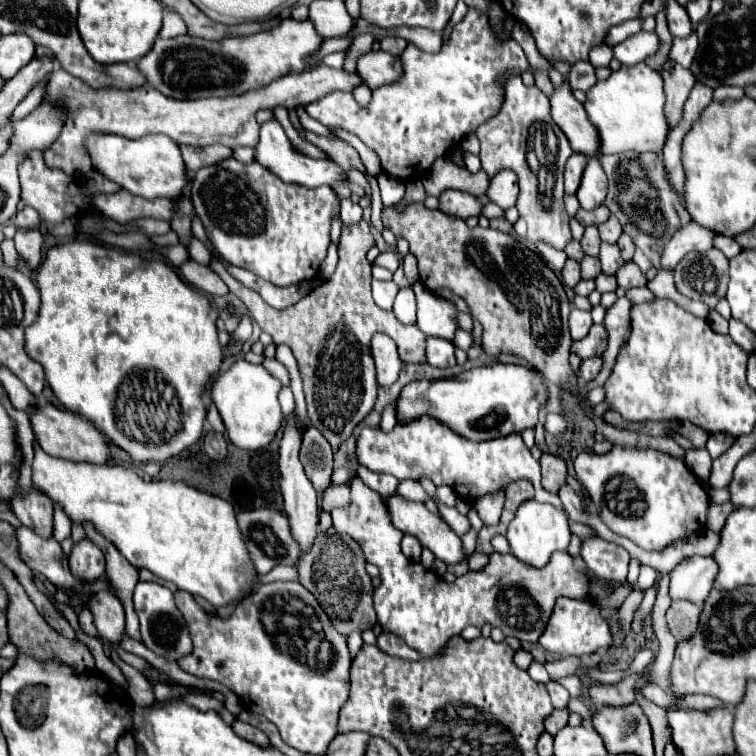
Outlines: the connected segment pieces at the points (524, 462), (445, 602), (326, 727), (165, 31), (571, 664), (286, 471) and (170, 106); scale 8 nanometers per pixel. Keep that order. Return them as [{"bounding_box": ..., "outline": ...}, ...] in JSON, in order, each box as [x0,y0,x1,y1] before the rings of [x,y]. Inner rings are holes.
[{"bounding_box":[356,417,563,508],"outline":[[[420,417],[410,425],[396,425],[390,433],[364,427],[356,443],[356,455],[358,465],[364,465],[378,473],[390,473],[396,479],[418,481],[422,475],[426,475],[436,485],[450,485],[468,505],[474,505],[474,501],[482,495],[498,491],[512,481],[528,479],[534,486],[536,501],[563,508],[558,495],[550,495],[542,487],[540,463],[530,455],[530,449],[524,445],[518,433],[492,441],[472,443],[464,437],[454,435],[438,421],[430,417]]]},{"bounding_box":[332,477,592,657],"outline":[[[352,477],[350,481],[350,505],[332,509],[332,523],[338,533],[348,533],[362,545],[368,563],[380,567],[382,583],[374,589],[374,609],[382,629],[400,635],[422,657],[436,657],[452,635],[460,635],[468,625],[482,627],[486,621],[492,627],[500,627],[504,635],[536,643],[560,595],[588,601],[592,597],[588,575],[576,571],[574,557],[568,551],[554,553],[548,565],[540,569],[524,565],[512,553],[492,553],[484,569],[468,571],[454,583],[446,583],[432,569],[424,569],[422,563],[404,557],[400,551],[404,533],[392,525],[384,499],[366,487],[360,477]]]},{"bounding_box":[174,581,352,751],"outline":[[[274,581],[260,585],[252,595],[240,601],[240,605],[228,619],[208,615],[194,603],[192,595],[186,591],[176,591],[174,601],[188,625],[194,645],[192,653],[178,661],[180,669],[190,675],[226,685],[238,695],[248,711],[272,721],[278,727],[284,743],[296,747],[298,751],[328,751],[328,745],[336,737],[336,721],[340,709],[350,697],[352,657],[348,651],[348,637],[340,637],[340,633],[332,629],[332,621],[328,621],[328,615],[320,609],[320,603],[316,601],[316,597],[312,597],[312,593],[308,593],[308,589],[304,589],[298,581]],[[294,597],[316,611],[322,621],[325,638],[332,645],[334,657],[323,672],[292,659],[286,649],[276,645],[274,635],[270,635],[270,631],[262,623],[264,611],[284,611],[284,605],[296,605]]]},{"bounding_box":[160,9,188,39],"outline":[[[164,9],[164,25],[162,25],[162,31],[160,31],[160,37],[168,39],[168,37],[176,37],[176,35],[184,35],[188,29],[182,21],[182,17],[178,13],[174,13],[172,9]]]},{"bounding_box":[546,657,580,679],"outline":[[[567,657],[562,659],[562,661],[554,661],[554,663],[546,663],[546,669],[550,673],[552,679],[556,677],[564,677],[564,675],[574,675],[580,667],[580,659],[577,657]]]},{"bounding_box":[280,417,318,553],"outline":[[[294,417],[288,419],[288,427],[284,429],[284,437],[280,441],[280,475],[282,475],[282,495],[284,495],[284,507],[292,525],[292,535],[300,543],[300,553],[306,553],[312,545],[312,541],[318,535],[318,517],[316,517],[316,491],[312,489],[312,483],[304,475],[304,469],[298,459],[298,449],[300,449],[300,429],[294,421]]]},{"bounding_box":[44,65,362,177],"outline":[[[318,65],[314,71],[308,73],[286,73],[278,81],[264,85],[264,89],[252,89],[242,95],[232,97],[206,97],[196,101],[180,101],[162,95],[158,89],[144,85],[144,89],[90,89],[84,85],[80,77],[72,77],[72,73],[64,73],[64,69],[54,69],[48,83],[44,97],[60,97],[64,101],[64,109],[68,109],[68,121],[64,121],[64,129],[60,137],[50,145],[46,163],[48,167],[58,167],[68,175],[80,177],[92,169],[92,161],[88,159],[86,137],[90,135],[122,135],[128,139],[140,139],[152,133],[164,133],[172,137],[178,145],[192,145],[192,147],[206,147],[206,145],[226,145],[230,149],[250,145],[254,147],[258,141],[260,125],[254,117],[258,109],[274,109],[276,105],[296,107],[308,105],[326,93],[336,89],[352,91],[358,83],[362,83],[358,73],[336,71],[326,65]]]}]

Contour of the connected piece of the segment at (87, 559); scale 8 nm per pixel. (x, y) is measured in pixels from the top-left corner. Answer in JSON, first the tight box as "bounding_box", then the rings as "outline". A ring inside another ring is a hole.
{"bounding_box":[70,539,104,581],"outline":[[[88,539],[74,543],[70,551],[70,571],[80,581],[96,581],[104,575],[104,553],[96,549]]]}

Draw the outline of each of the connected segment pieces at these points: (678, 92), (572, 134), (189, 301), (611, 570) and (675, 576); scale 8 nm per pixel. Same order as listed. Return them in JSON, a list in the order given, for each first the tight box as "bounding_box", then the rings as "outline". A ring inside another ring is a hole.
[{"bounding_box":[662,57,696,127],"outline":[[[666,57],[666,63],[662,65],[662,77],[664,77],[664,93],[666,93],[666,115],[670,125],[674,127],[678,119],[682,117],[682,105],[696,83],[690,69],[684,69],[682,65],[676,65],[670,57]]]},{"bounding_box":[550,83,600,157],"outline":[[[568,83],[554,91],[550,105],[552,117],[568,137],[572,151],[586,157],[600,157],[600,153],[596,153],[596,149],[600,149],[600,133],[596,133],[596,127],[592,125],[592,121],[588,121],[584,105],[576,101]]]},{"bounding_box":[26,241,222,463],"outline":[[[72,241],[66,245],[52,247],[46,253],[44,263],[38,269],[38,289],[42,295],[42,305],[40,305],[40,317],[36,323],[32,323],[26,329],[26,351],[32,359],[42,363],[46,381],[52,387],[54,395],[62,403],[64,409],[88,419],[100,433],[104,433],[114,445],[124,449],[134,461],[148,463],[148,461],[166,461],[168,457],[178,455],[182,449],[190,447],[200,435],[202,435],[202,425],[206,419],[206,405],[202,401],[202,391],[206,383],[210,381],[212,375],[216,375],[222,367],[222,347],[218,343],[218,333],[216,333],[216,321],[210,319],[210,301],[208,297],[184,283],[176,271],[164,261],[164,259],[146,259],[140,257],[138,253],[126,253],[114,247],[104,247],[94,241]],[[146,371],[154,371],[156,375],[156,389],[150,389],[148,375]]]},{"bounding_box":[582,537,630,583],"outline":[[[600,537],[582,541],[582,559],[598,579],[624,583],[628,575],[630,555],[624,547],[604,541]]]},{"bounding_box":[670,557,716,603],"outline":[[[688,557],[670,571],[670,597],[690,603],[704,603],[716,577],[716,561],[712,557]]]}]

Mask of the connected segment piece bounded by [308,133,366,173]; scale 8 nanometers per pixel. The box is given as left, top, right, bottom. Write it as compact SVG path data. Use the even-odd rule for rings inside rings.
M308 133L308 141L312 141L316 147L320 147L324 153L328 153L334 161L338 161L342 165L344 173L348 173L350 167L356 167L362 173L366 171L360 157L358 157L358 153L356 153L356 149L352 145L348 145L344 141L330 141L330 139L318 137L314 133Z

